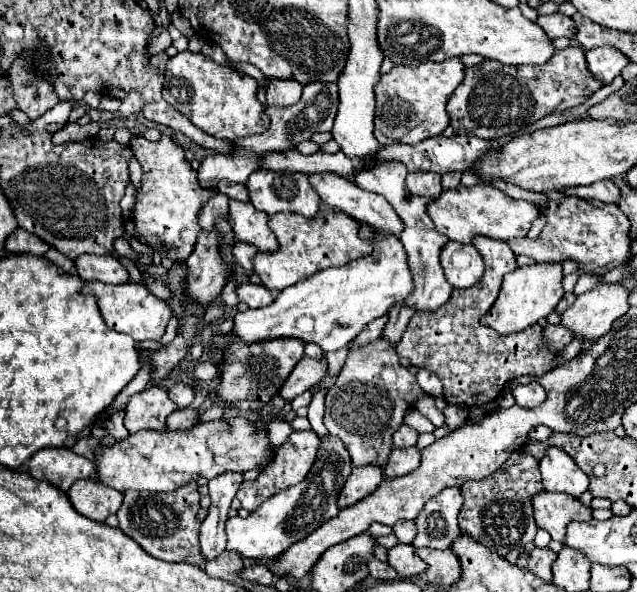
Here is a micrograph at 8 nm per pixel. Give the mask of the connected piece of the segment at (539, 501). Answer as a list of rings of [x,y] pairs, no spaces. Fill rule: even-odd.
[[[544,490],[536,494],[532,502],[534,502],[534,518],[538,528],[548,530],[552,540],[558,540],[558,542],[564,540],[566,526],[572,520],[580,520],[580,522],[592,520],[592,508],[584,506],[574,496]]]

